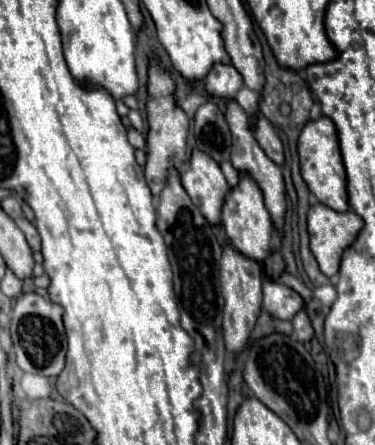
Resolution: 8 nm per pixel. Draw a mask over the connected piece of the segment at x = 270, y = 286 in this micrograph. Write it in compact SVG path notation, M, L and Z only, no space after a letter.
M266 280L262 284L264 290L264 302L262 308L280 320L292 320L294 314L302 308L304 300L300 298L300 294L296 294L292 288L280 284L280 282L270 282Z

